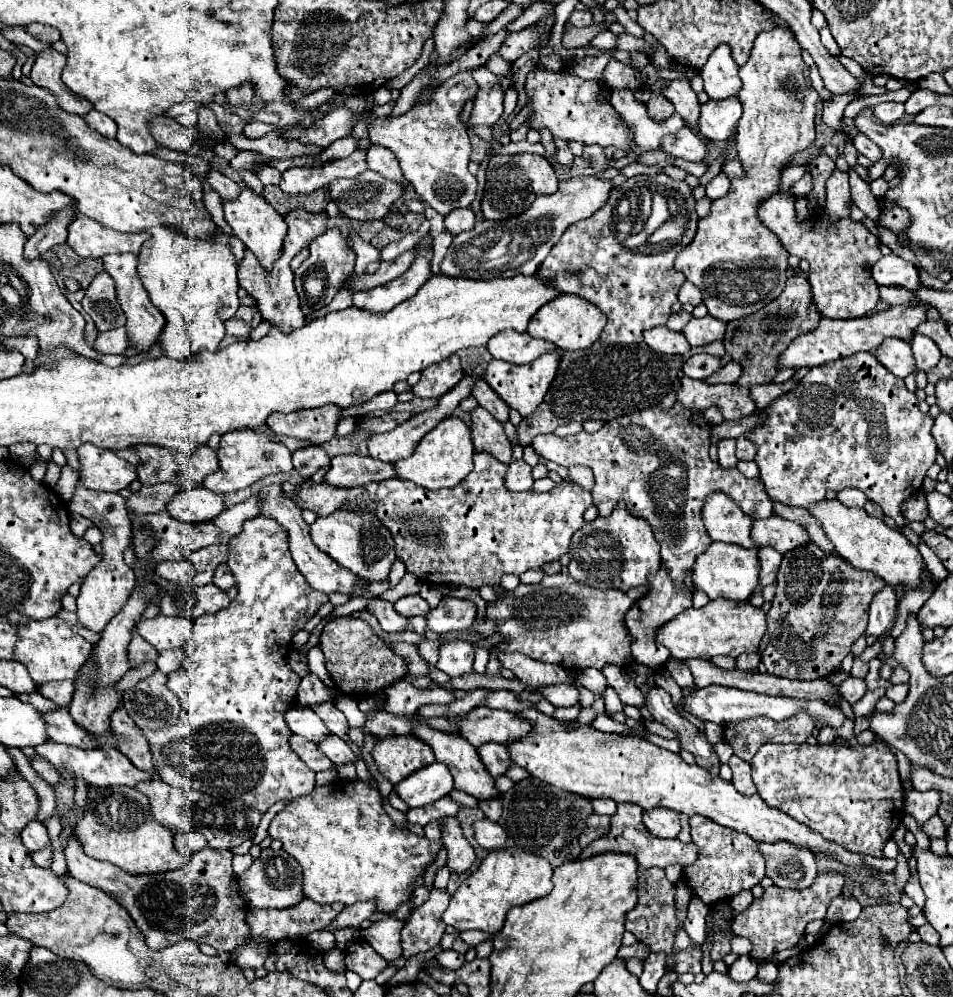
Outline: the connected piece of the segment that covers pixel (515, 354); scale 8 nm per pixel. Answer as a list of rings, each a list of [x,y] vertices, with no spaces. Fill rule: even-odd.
[[[502,331],[494,335],[486,347],[494,359],[502,359],[516,365],[530,363],[542,353],[558,351],[558,347],[550,345],[550,341],[534,339],[528,333],[514,333],[514,331]]]

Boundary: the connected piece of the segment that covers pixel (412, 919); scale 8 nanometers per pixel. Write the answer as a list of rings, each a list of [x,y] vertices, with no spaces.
[[[434,887],[430,899],[412,912],[401,931],[401,945],[405,959],[416,953],[426,952],[440,943],[446,929],[442,913],[446,911],[448,901],[450,901],[448,891]]]

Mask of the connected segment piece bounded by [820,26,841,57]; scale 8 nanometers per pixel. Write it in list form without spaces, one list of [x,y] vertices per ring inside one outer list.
[[[828,26],[824,27],[824,29],[820,29],[820,38],[822,44],[829,50],[832,56],[837,57],[841,55],[841,49],[832,37]]]

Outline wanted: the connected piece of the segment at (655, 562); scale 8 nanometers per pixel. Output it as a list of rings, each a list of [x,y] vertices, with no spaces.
[[[620,501],[610,517],[596,517],[578,529],[570,543],[570,577],[578,583],[598,589],[620,589],[648,585],[648,577],[660,569],[660,547],[654,539],[650,525],[628,513],[624,501]]]

